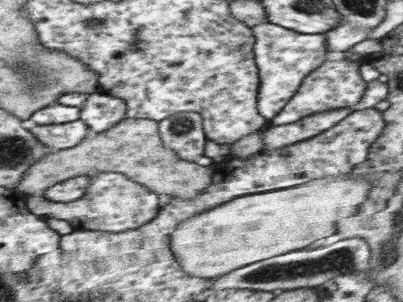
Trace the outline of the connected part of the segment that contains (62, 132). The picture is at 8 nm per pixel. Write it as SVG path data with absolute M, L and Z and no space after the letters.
M82 118L63 124L31 124L31 130L42 143L56 150L65 150L80 145L93 133Z

